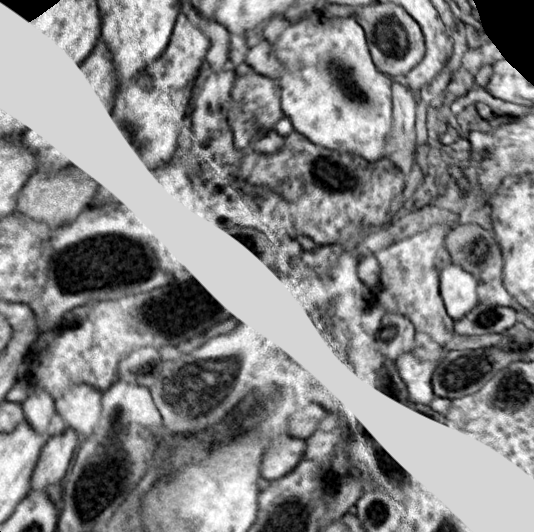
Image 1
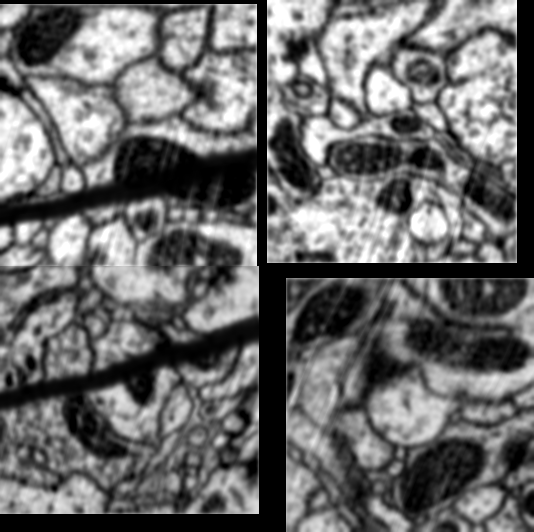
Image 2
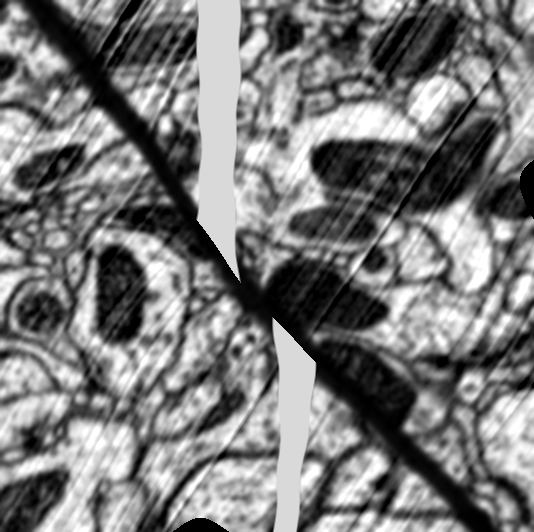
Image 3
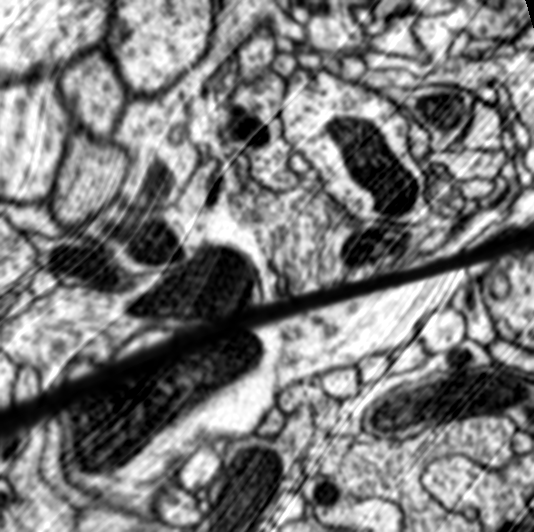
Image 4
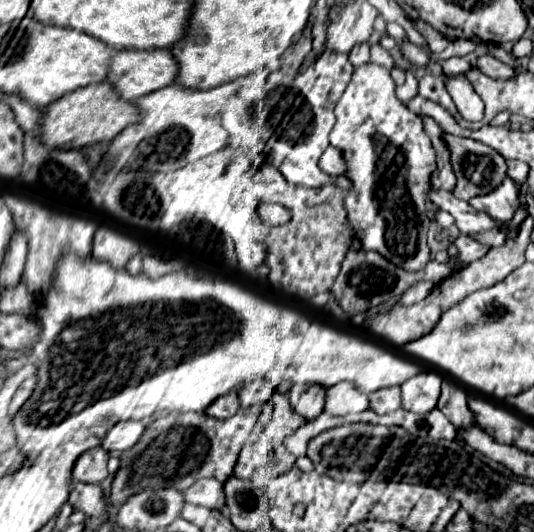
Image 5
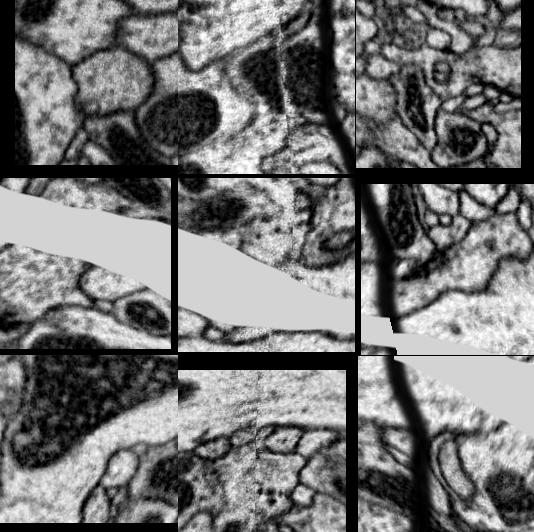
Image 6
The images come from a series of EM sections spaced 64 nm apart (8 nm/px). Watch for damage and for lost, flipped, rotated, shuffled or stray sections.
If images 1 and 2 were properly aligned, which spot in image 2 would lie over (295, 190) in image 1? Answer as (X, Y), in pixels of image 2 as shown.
(49, 410)

